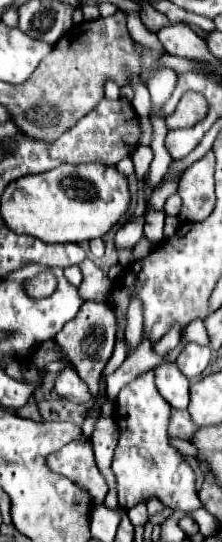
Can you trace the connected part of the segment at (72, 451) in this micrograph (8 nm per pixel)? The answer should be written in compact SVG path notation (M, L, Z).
M81 437L81 441L51 453L47 457L47 467L59 475L69 477L77 485L85 485L93 501L97 501L97 505L103 504L109 488L95 465L93 445L87 437Z

